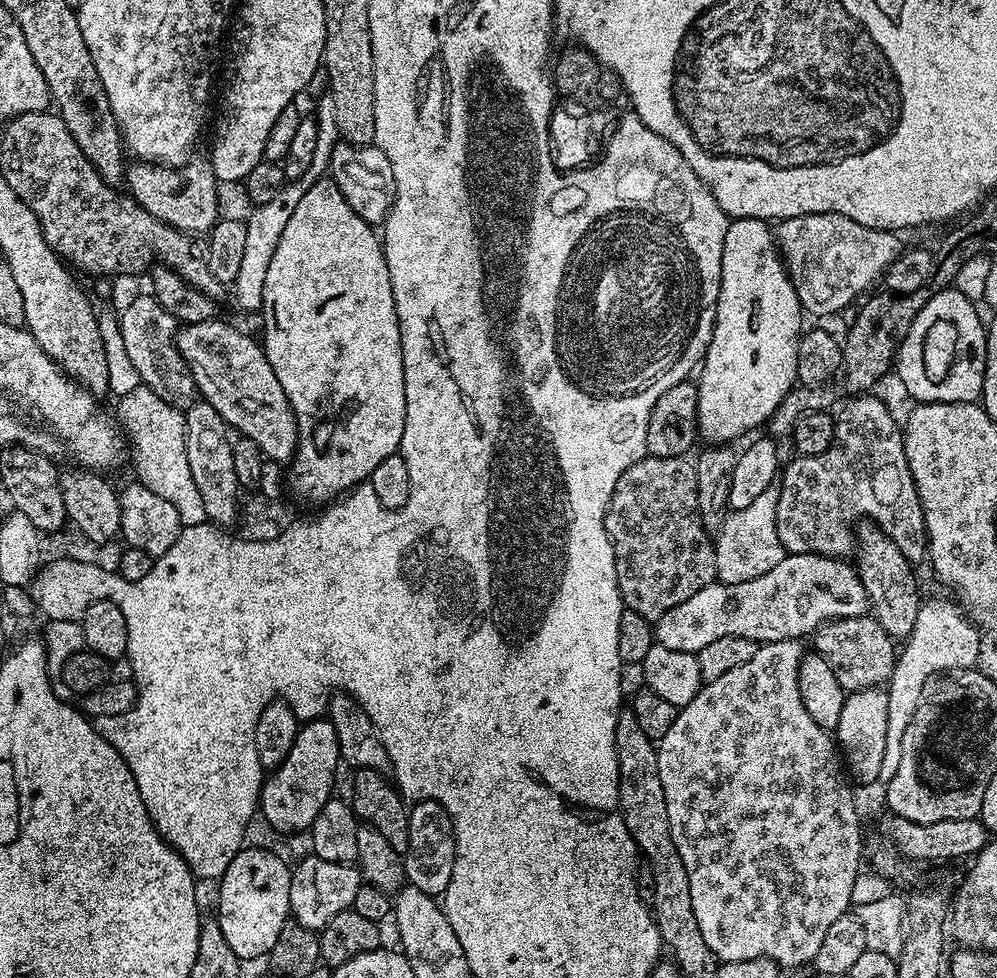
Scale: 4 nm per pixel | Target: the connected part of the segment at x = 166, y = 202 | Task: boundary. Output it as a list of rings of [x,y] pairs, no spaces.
[[[193,157],[179,170],[169,170],[148,161],[135,161],[132,164],[126,174],[131,190],[129,193],[136,203],[159,221],[169,223],[171,218],[194,218],[194,208],[222,208],[222,198],[218,196],[220,181],[214,174],[211,159],[207,157]]]

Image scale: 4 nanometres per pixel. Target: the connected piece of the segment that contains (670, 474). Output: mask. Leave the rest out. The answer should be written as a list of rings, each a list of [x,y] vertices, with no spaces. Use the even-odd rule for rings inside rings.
[[[646,454],[634,462],[634,466],[623,472],[614,486],[604,525],[616,559],[620,598],[627,611],[642,614],[642,618],[653,622],[658,621],[666,610],[674,610],[678,602],[686,602],[690,594],[698,594],[698,590],[716,580],[716,545],[700,521],[698,478],[695,463],[691,459]]]

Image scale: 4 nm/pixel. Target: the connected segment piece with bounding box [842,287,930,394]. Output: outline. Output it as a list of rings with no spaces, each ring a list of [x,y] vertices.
[[[922,287],[909,296],[883,295],[869,295],[863,301],[865,304],[861,306],[860,313],[853,318],[848,333],[842,336],[842,375],[844,374],[844,388],[848,394],[871,393],[878,378],[882,378],[893,367],[900,343],[906,338],[914,318],[918,318],[918,310],[926,306],[930,292],[927,287]]]

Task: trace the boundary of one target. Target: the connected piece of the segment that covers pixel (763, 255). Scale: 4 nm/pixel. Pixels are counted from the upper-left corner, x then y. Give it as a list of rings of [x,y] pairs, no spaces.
[[[754,218],[733,219],[726,230],[726,238],[722,242],[722,278],[720,279],[720,293],[716,303],[716,321],[712,337],[708,343],[708,349],[704,352],[704,358],[698,368],[698,418],[696,427],[699,435],[708,439],[707,443],[712,446],[724,446],[729,442],[736,442],[739,436],[744,436],[747,432],[752,432],[756,427],[767,425],[769,418],[778,410],[778,402],[786,398],[786,394],[792,388],[797,387],[798,379],[796,371],[798,370],[798,350],[801,338],[800,315],[802,309],[800,299],[790,282],[788,272],[784,269],[784,261],[780,259],[780,249],[776,247],[774,232],[765,221],[755,220]]]

